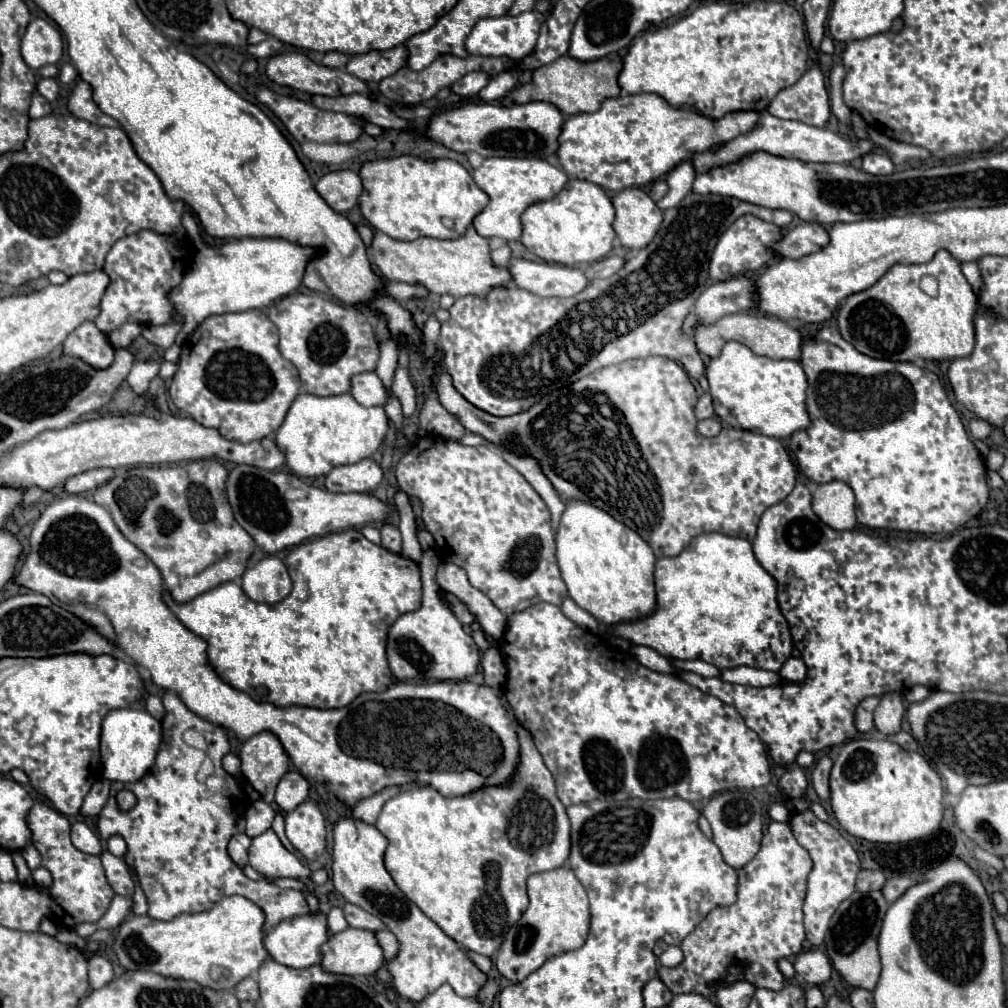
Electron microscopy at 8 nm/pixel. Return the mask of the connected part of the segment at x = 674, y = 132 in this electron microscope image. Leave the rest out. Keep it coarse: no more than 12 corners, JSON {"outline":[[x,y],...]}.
{"outline":[[658,94],[564,120],[558,164],[606,190],[644,186],[754,128]]}

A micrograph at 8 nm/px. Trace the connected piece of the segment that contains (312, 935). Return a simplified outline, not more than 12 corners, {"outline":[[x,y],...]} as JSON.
{"outline":[[326,914],[280,922],[264,946],[276,962],[322,962]]}

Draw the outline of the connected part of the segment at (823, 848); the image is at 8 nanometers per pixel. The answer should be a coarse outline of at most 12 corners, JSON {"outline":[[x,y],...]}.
{"outline":[[812,810],[792,812],[794,838],[814,866],[806,890],[806,938],[818,948],[860,858]]}

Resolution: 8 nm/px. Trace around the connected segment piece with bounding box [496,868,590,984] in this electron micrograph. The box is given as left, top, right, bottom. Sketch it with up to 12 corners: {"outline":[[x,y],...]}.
{"outline":[[570,868],[532,874],[530,906],[496,956],[514,984],[580,948],[586,890]]}

